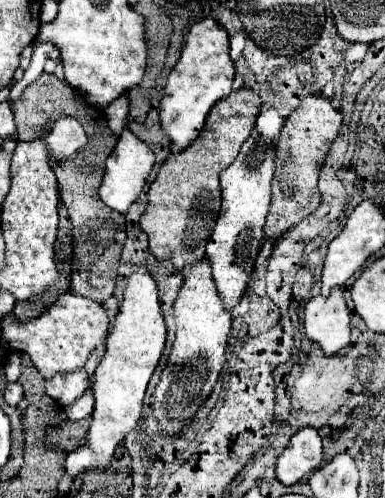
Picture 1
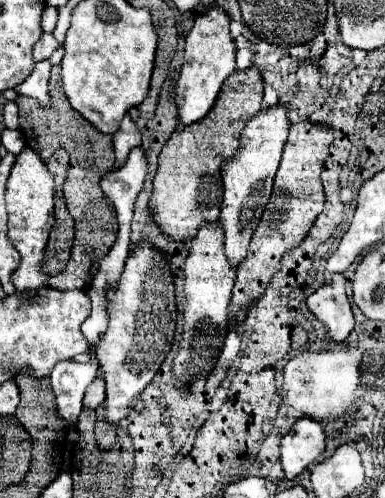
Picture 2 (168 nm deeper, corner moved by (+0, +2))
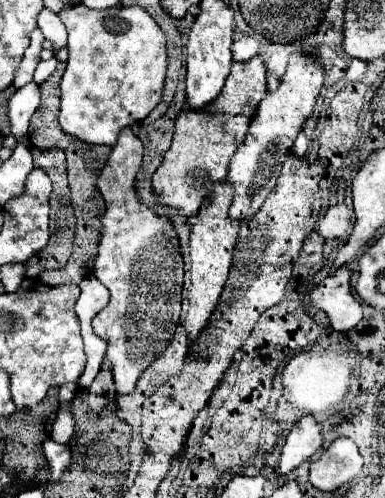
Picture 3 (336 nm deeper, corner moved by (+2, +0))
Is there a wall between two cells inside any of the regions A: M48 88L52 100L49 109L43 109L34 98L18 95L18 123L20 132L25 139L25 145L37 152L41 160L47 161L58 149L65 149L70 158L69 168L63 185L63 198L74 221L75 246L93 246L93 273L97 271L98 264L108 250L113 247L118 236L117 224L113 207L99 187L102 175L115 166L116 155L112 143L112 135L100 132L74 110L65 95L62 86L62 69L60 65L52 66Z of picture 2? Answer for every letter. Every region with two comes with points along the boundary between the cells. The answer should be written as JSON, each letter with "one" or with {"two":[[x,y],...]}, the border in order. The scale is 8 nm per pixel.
{"A":"one"}

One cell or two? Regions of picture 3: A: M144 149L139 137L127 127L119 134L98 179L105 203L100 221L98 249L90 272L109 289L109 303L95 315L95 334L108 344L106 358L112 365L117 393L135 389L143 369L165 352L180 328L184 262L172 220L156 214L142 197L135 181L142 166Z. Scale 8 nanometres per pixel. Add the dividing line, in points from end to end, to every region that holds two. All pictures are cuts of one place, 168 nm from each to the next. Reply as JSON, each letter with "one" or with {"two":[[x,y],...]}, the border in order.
{"A":"one"}

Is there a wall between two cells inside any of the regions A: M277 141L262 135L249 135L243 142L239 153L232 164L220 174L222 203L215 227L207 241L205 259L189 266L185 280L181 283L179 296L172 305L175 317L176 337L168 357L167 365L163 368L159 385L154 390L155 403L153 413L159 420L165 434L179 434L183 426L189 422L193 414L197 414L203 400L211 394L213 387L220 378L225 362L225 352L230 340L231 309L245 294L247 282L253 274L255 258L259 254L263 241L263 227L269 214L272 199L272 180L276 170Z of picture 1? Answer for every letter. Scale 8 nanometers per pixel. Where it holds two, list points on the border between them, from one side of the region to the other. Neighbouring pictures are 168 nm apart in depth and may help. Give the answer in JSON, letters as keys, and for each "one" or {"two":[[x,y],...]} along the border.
{"A":{"two":[[205,258],[211,266],[212,278],[218,295],[224,305],[230,309]]}}

